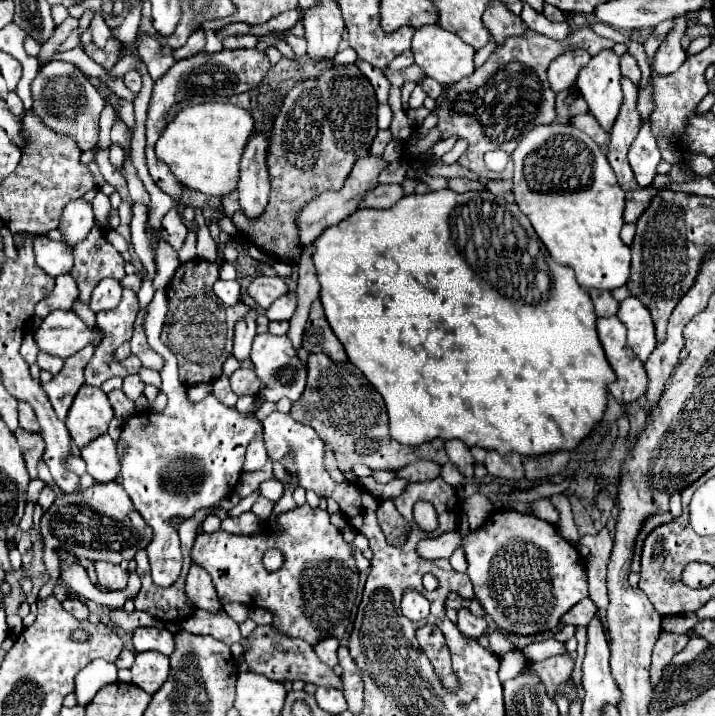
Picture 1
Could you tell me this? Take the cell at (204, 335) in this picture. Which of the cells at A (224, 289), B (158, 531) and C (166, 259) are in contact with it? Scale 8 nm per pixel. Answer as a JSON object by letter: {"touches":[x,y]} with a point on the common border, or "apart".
{"A":{"touches":[220,299]},"B":{"touches":[167,345]},"C":{"touches":[173,275]}}

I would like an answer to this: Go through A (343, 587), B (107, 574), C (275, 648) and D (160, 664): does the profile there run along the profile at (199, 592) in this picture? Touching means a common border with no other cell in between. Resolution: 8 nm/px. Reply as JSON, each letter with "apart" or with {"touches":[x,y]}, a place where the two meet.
{"A":{"touches":[211,580]},"B":"apart","C":"apart","D":"apart"}

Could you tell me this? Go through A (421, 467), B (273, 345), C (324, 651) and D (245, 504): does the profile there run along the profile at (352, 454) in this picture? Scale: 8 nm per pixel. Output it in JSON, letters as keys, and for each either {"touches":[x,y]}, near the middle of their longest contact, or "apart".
{"A":{"touches":[417,460]},"B":{"touches":[305,385]},"C":"apart","D":"apart"}

